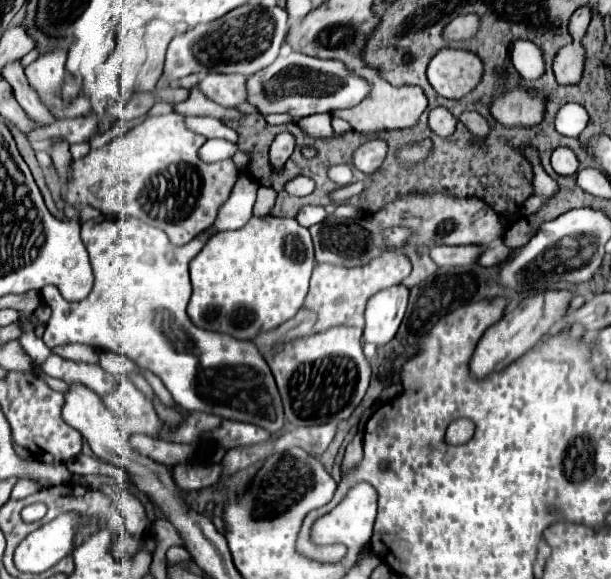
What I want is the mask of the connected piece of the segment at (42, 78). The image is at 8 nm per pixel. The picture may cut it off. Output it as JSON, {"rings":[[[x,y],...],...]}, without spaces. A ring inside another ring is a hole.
{"rings":[[[65,50],[41,54],[25,68],[29,84],[39,92],[43,104],[53,108],[55,118],[85,116],[85,96],[79,96],[69,104],[59,98],[59,88],[65,76],[65,60],[67,60]]]}

